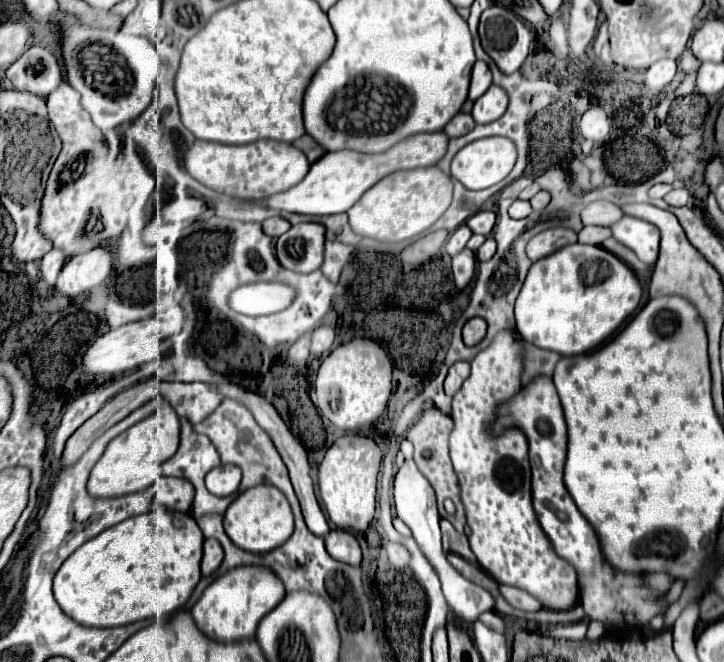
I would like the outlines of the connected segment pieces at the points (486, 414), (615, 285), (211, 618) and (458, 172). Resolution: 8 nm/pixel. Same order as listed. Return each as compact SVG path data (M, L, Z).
M506 328L494 336L488 348L478 352L474 360L470 362L472 372L464 380L462 388L452 398L452 420L454 428L450 432L450 458L456 472L464 474L466 480L466 492L464 508L466 508L466 520L470 526L470 548L476 554L480 566L496 580L510 586L518 586L520 590L526 590L534 598L538 598L544 608L550 610L568 610L578 602L578 582L576 572L566 560L562 560L544 530L540 528L536 514L532 510L532 496L530 496L530 464L528 464L528 440L524 432L516 426L510 426L502 430L502 434L494 434L492 426L498 418L498 408L502 402L506 404L510 398L514 398L522 390L522 372L524 372L524 346L518 338L514 338L514 330Z
M576 242L532 264L516 299L516 330L528 344L538 348L554 350L562 356L584 354L610 338L622 326L622 322L626 322L636 312L640 296L642 288L634 272L620 258L600 246L586 246Z
M238 566L216 578L192 606L192 618L200 632L216 642L236 642L252 638L258 622L284 598L284 584L268 568Z
M480 138L464 146L450 166L450 176L468 190L484 190L504 180L516 162L516 146L508 138Z

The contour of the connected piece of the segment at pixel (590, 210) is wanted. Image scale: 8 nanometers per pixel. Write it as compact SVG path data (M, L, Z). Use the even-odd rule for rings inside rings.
M606 200L590 202L580 214L584 224L596 224L596 226L610 226L616 220L620 220L622 216L624 216L624 212L620 210L620 206L606 202Z

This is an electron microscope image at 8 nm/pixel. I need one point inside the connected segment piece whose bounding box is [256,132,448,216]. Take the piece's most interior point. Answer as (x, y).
(335, 182)

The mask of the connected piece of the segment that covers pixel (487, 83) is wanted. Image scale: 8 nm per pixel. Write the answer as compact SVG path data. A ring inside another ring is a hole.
M478 60L478 62L474 64L474 70L472 70L472 84L470 84L470 94L468 94L468 98L474 102L474 100L480 98L490 86L492 86L492 74L490 74L486 62Z

